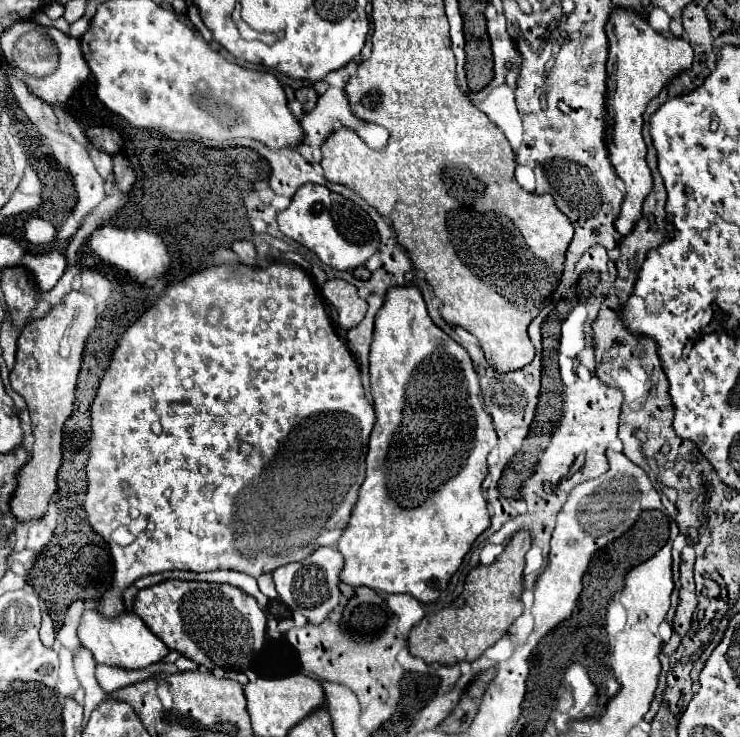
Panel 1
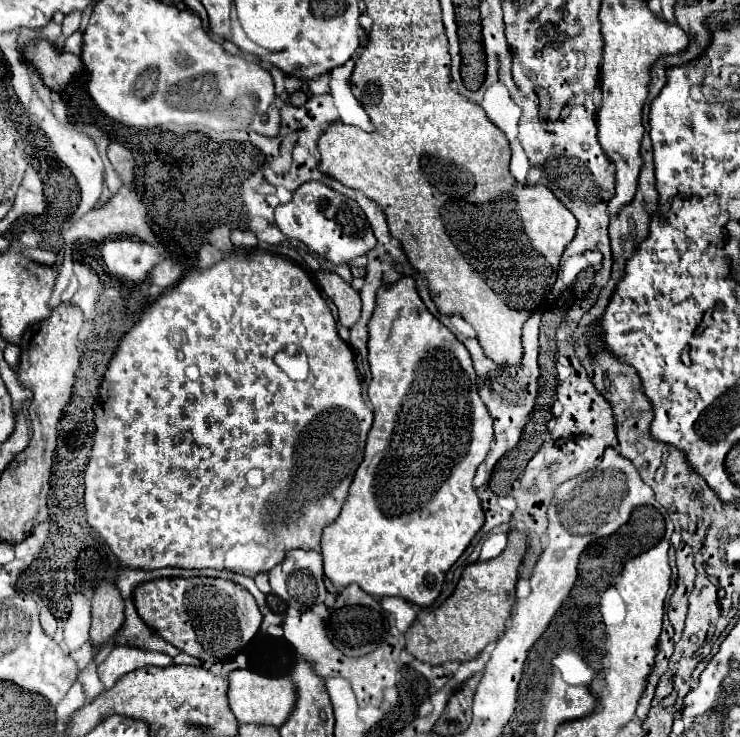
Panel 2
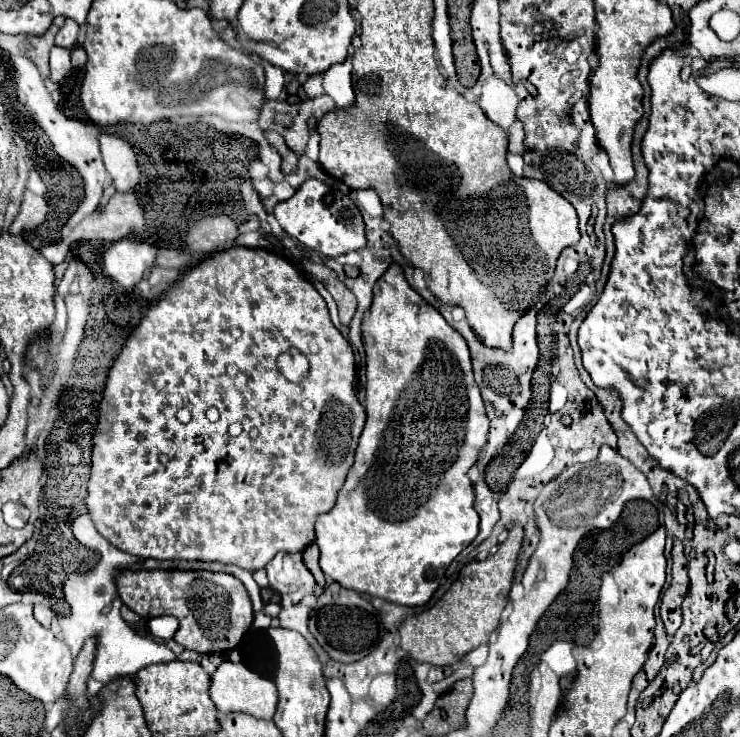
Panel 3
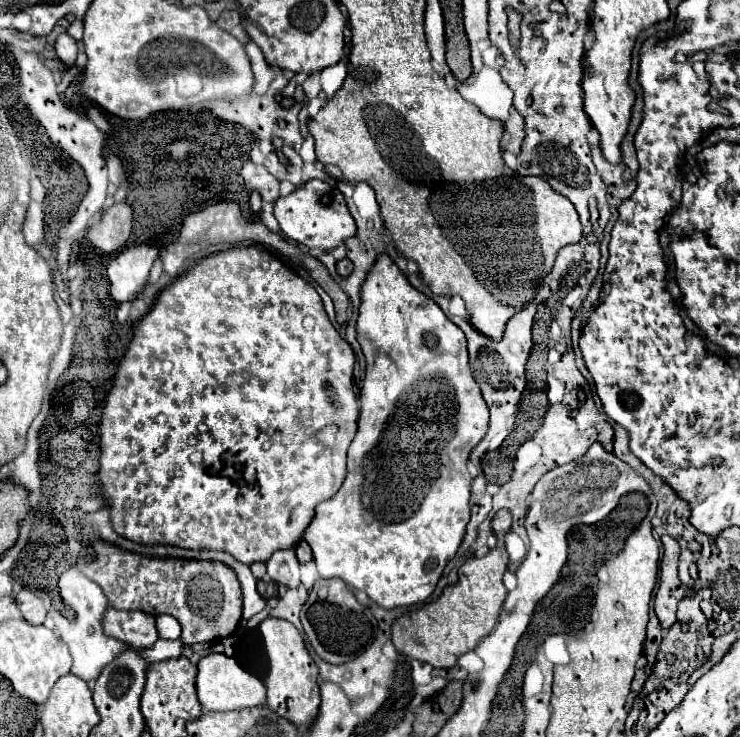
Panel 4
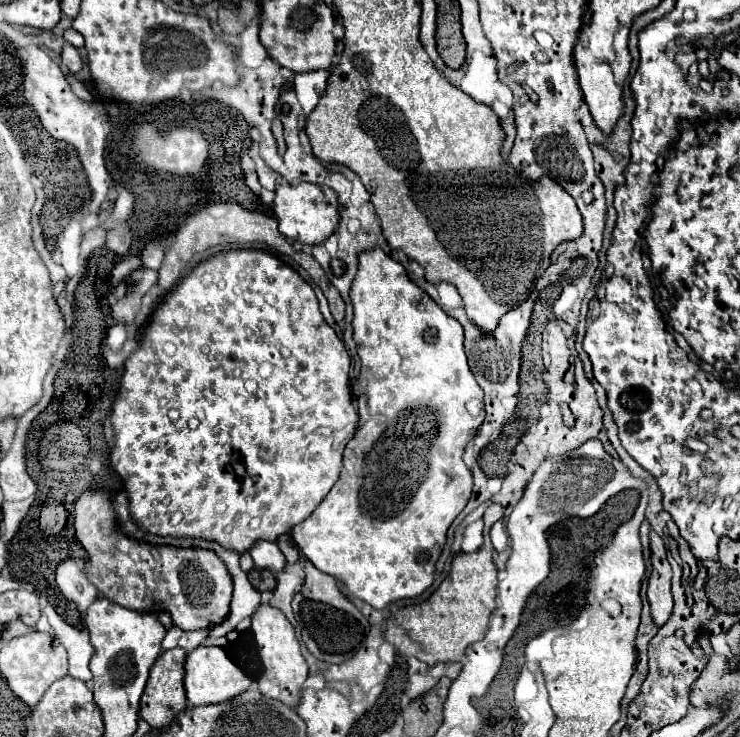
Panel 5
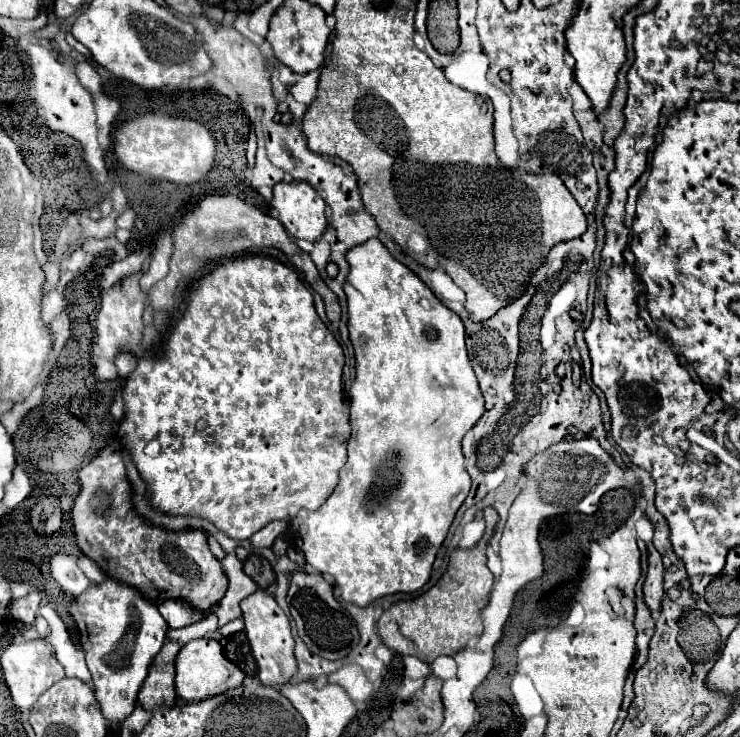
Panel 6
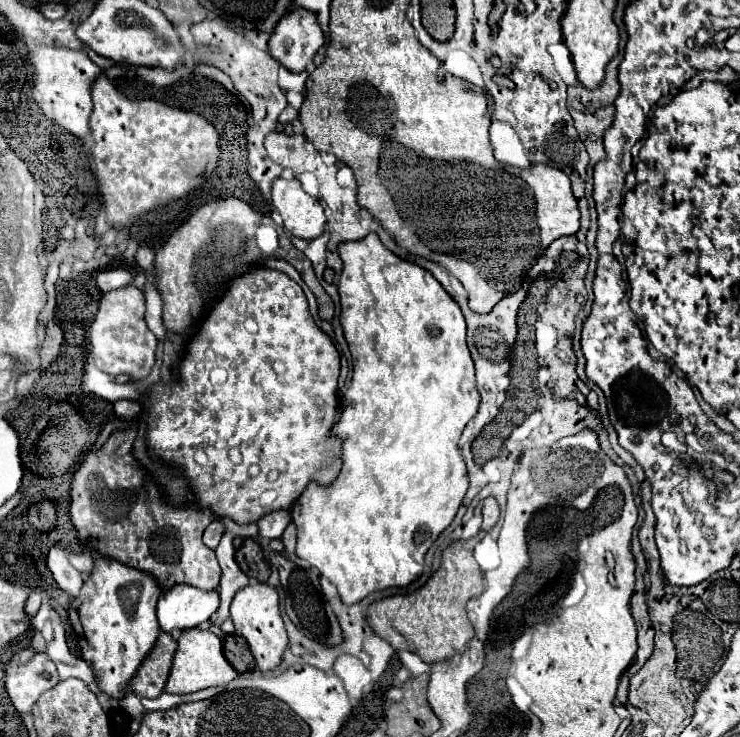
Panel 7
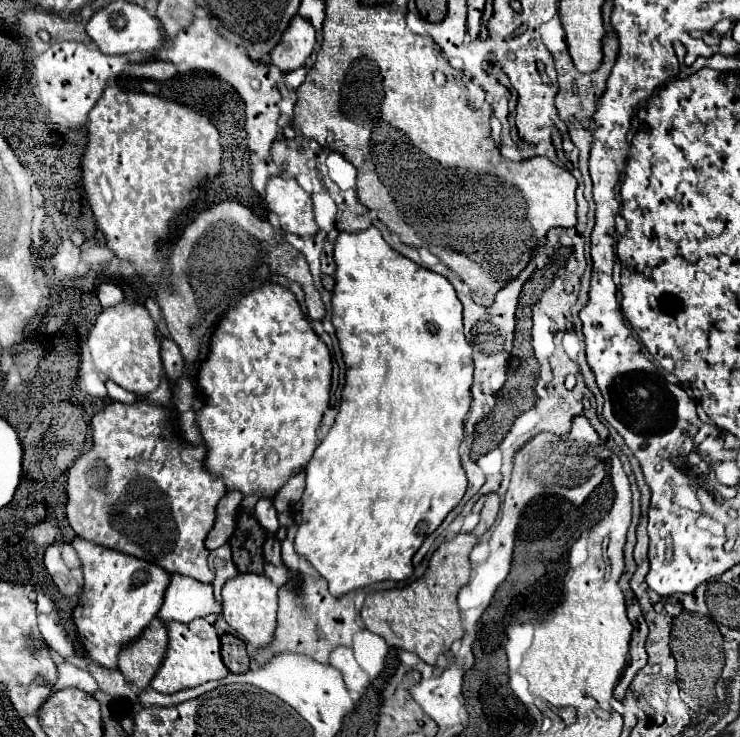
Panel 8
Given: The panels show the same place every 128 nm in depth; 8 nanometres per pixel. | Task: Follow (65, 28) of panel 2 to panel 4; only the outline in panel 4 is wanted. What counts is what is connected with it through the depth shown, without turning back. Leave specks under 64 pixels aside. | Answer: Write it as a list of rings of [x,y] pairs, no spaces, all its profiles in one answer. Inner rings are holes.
[[[60,34],[54,48],[56,48],[56,54],[58,54],[60,62],[64,62],[66,66],[74,66],[78,46],[76,46],[76,42],[74,42],[74,38],[70,34]]]

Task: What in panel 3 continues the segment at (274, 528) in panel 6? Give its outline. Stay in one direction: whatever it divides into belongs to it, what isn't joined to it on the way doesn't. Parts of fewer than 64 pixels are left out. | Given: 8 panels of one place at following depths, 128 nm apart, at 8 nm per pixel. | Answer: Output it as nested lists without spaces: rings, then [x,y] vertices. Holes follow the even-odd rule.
[[[278,552],[274,560],[266,566],[270,588],[274,588],[278,594],[288,594],[294,604],[298,604],[304,596],[314,594],[316,580],[306,568],[302,560],[302,552],[288,554]]]

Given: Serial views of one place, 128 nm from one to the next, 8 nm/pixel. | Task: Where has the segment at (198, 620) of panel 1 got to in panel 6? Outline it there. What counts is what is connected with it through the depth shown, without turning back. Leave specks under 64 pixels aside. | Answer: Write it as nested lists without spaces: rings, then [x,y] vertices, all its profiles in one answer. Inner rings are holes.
[[[118,442],[106,446],[88,466],[80,470],[80,494],[76,496],[72,508],[72,524],[78,548],[84,552],[84,556],[92,558],[106,576],[136,588],[154,606],[162,604],[164,600],[182,600],[200,612],[208,612],[216,608],[218,600],[222,600],[222,596],[226,594],[226,574],[222,572],[220,560],[210,552],[206,536],[202,532],[198,530],[170,532],[154,528],[134,512],[132,488],[126,480],[122,446]]]

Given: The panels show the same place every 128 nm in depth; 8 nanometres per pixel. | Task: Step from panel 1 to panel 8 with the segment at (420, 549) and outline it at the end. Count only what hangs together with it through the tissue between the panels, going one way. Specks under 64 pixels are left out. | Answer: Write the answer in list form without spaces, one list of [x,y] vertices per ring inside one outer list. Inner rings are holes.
[[[368,228],[356,234],[340,232],[334,248],[334,260],[336,260],[336,286],[332,292],[332,324],[336,328],[336,336],[340,340],[342,356],[346,362],[346,386],[342,390],[342,402],[336,422],[314,450],[312,460],[306,468],[306,490],[300,502],[292,508],[292,518],[298,528],[294,538],[294,550],[300,556],[304,556],[324,576],[324,580],[330,586],[330,594],[340,598],[352,590],[370,586],[374,582],[382,582],[382,580],[400,582],[412,576],[414,572],[412,556],[418,552],[422,542],[442,524],[448,512],[460,504],[468,482],[464,468],[460,464],[458,448],[462,442],[464,414],[468,414],[472,402],[470,386],[472,386],[474,364],[472,364],[472,348],[466,342],[462,330],[462,302],[458,300],[452,284],[444,276],[420,268],[412,260],[392,250],[376,228]]]

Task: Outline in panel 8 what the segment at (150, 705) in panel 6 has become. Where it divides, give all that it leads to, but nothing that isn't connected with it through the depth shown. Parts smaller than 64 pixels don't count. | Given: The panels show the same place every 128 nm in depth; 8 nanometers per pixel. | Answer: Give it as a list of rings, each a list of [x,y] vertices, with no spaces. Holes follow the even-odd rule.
[[[154,618],[144,630],[144,634],[120,652],[118,668],[124,674],[124,678],[136,684],[138,688],[146,690],[150,680],[154,678],[154,672],[158,672],[162,664],[162,656],[166,656],[166,644],[166,626],[158,618]]]

